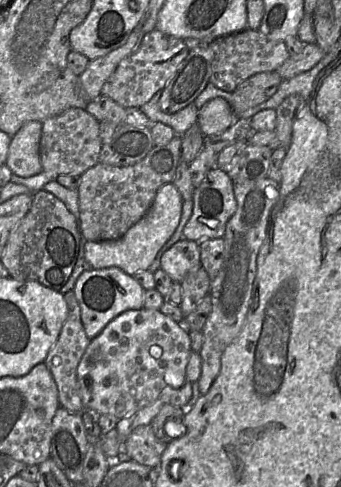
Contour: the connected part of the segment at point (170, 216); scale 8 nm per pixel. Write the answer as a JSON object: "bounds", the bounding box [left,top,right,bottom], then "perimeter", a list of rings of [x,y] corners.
{"bounds":[84,183,183,275],"perimeter":[[[172,183],[161,186],[148,212],[121,238],[108,241],[86,241],[84,256],[91,269],[117,267],[129,275],[148,270],[160,249],[173,235],[182,213],[183,199]]]}

